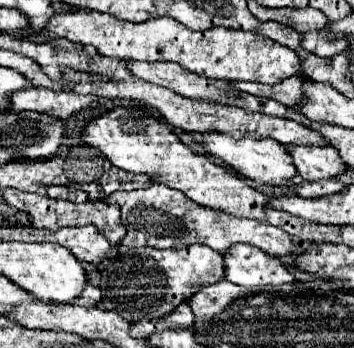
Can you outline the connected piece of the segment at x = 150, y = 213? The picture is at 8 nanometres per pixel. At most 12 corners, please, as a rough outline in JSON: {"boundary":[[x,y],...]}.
{"boundary":[[163,183],[115,191],[125,247],[227,253],[249,243],[281,261],[287,231],[203,207]]}

